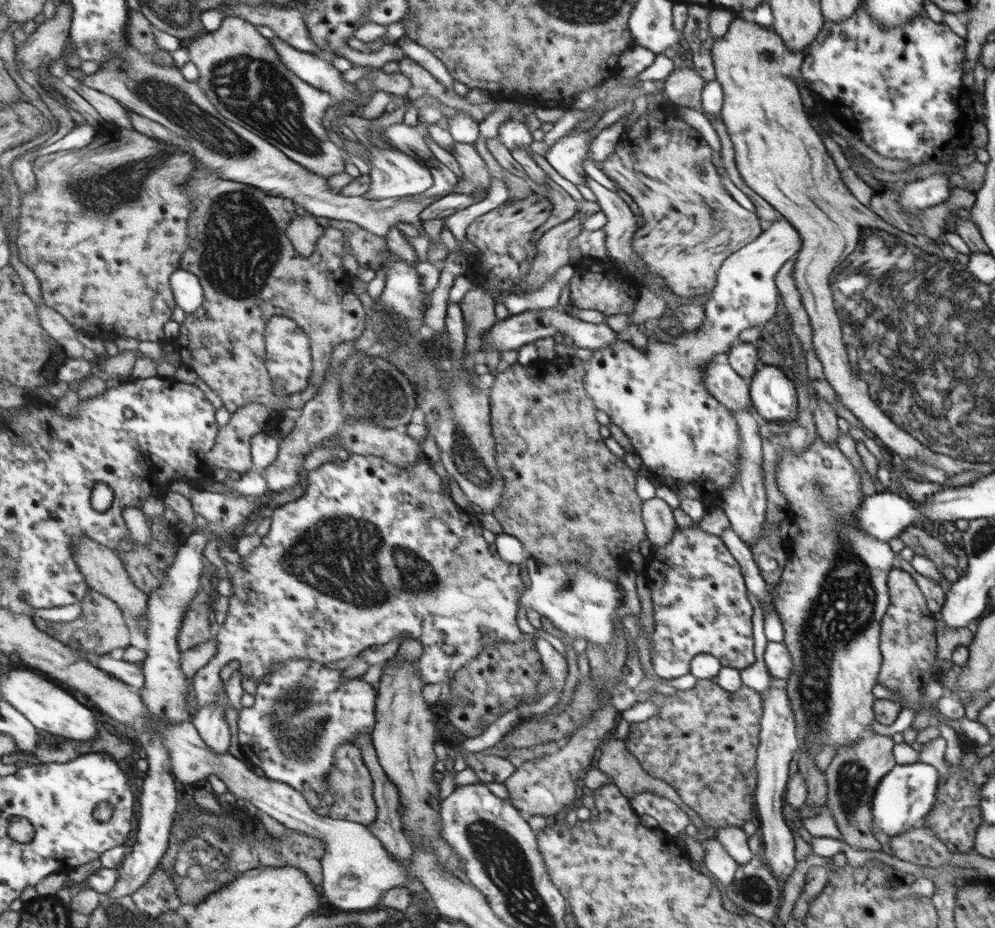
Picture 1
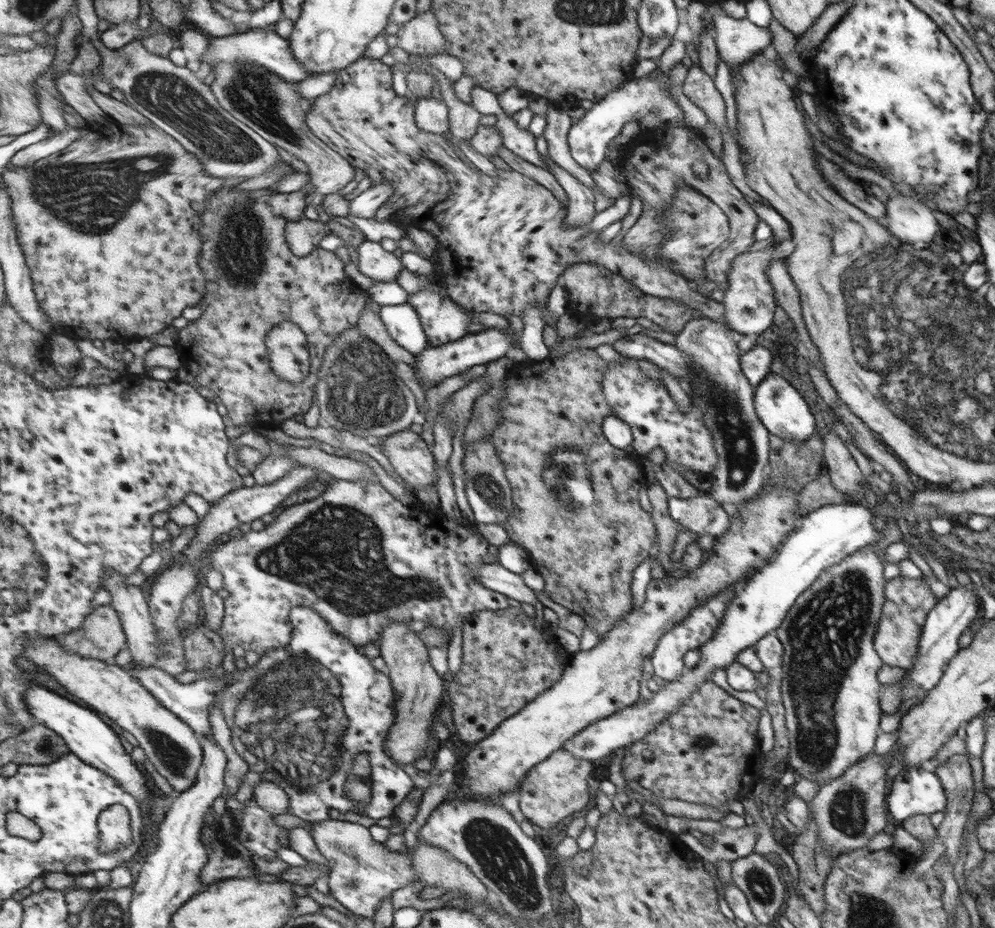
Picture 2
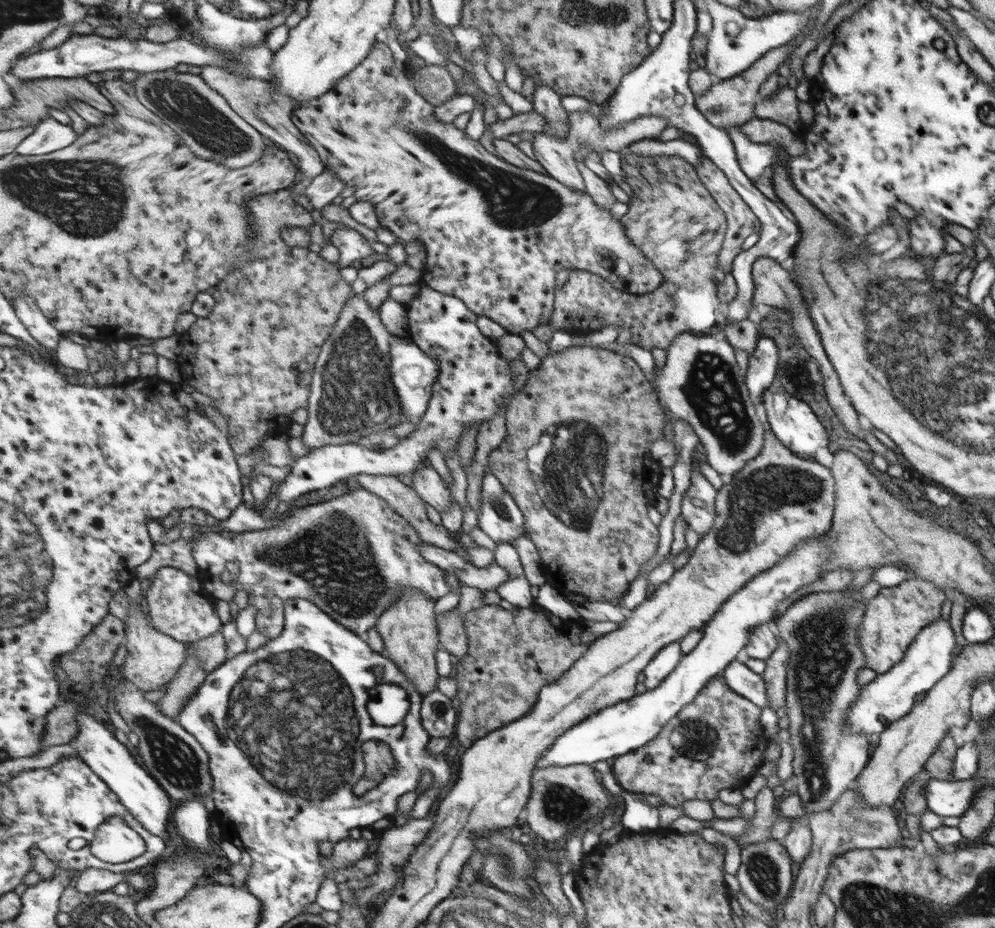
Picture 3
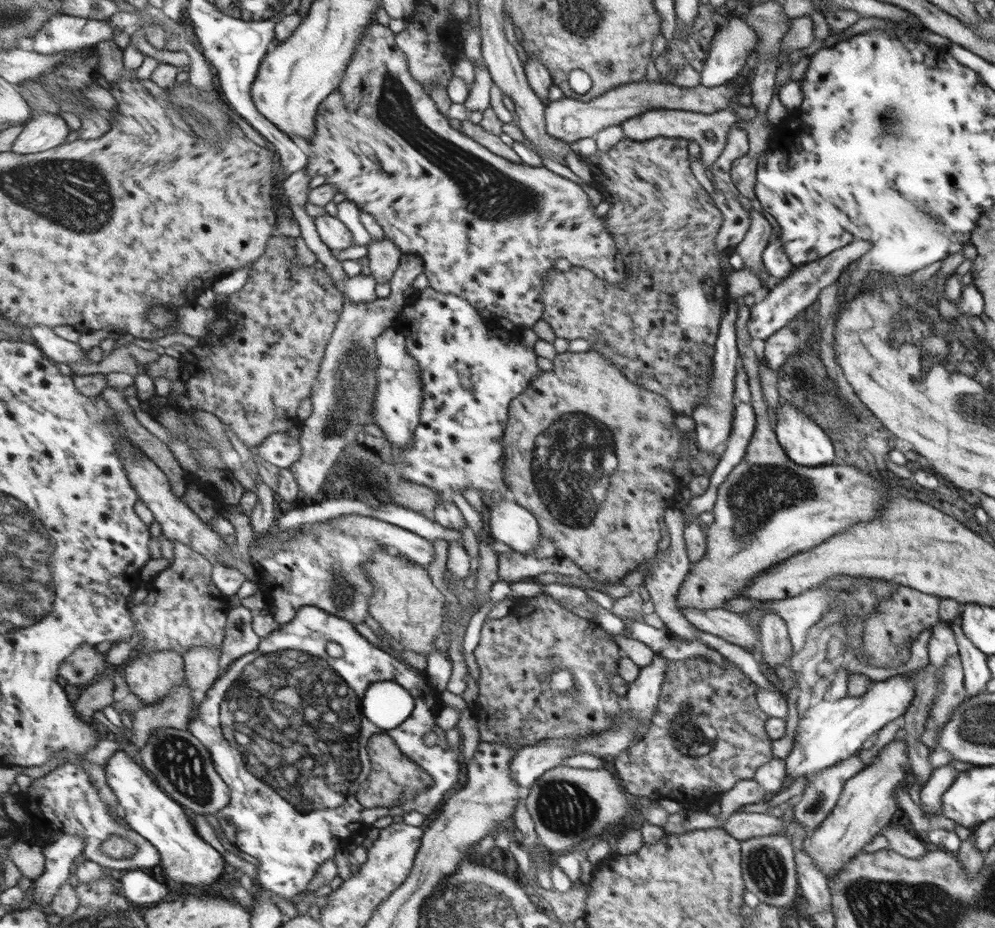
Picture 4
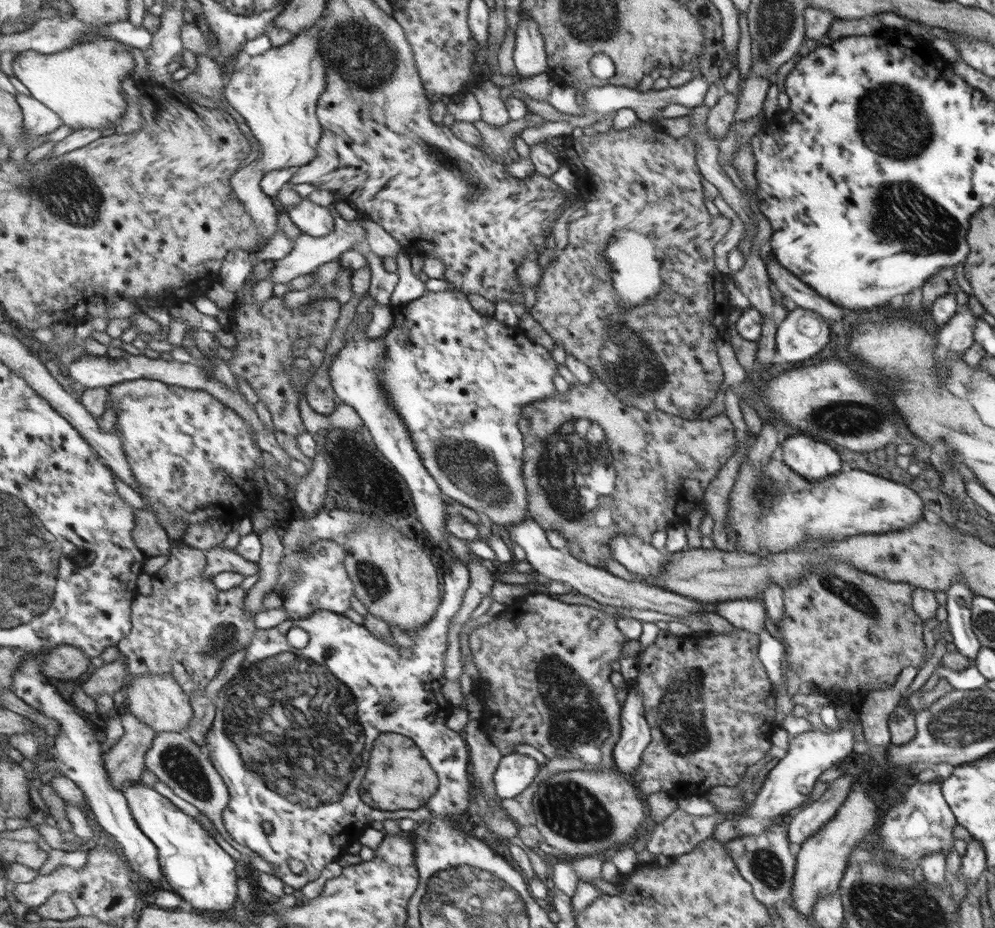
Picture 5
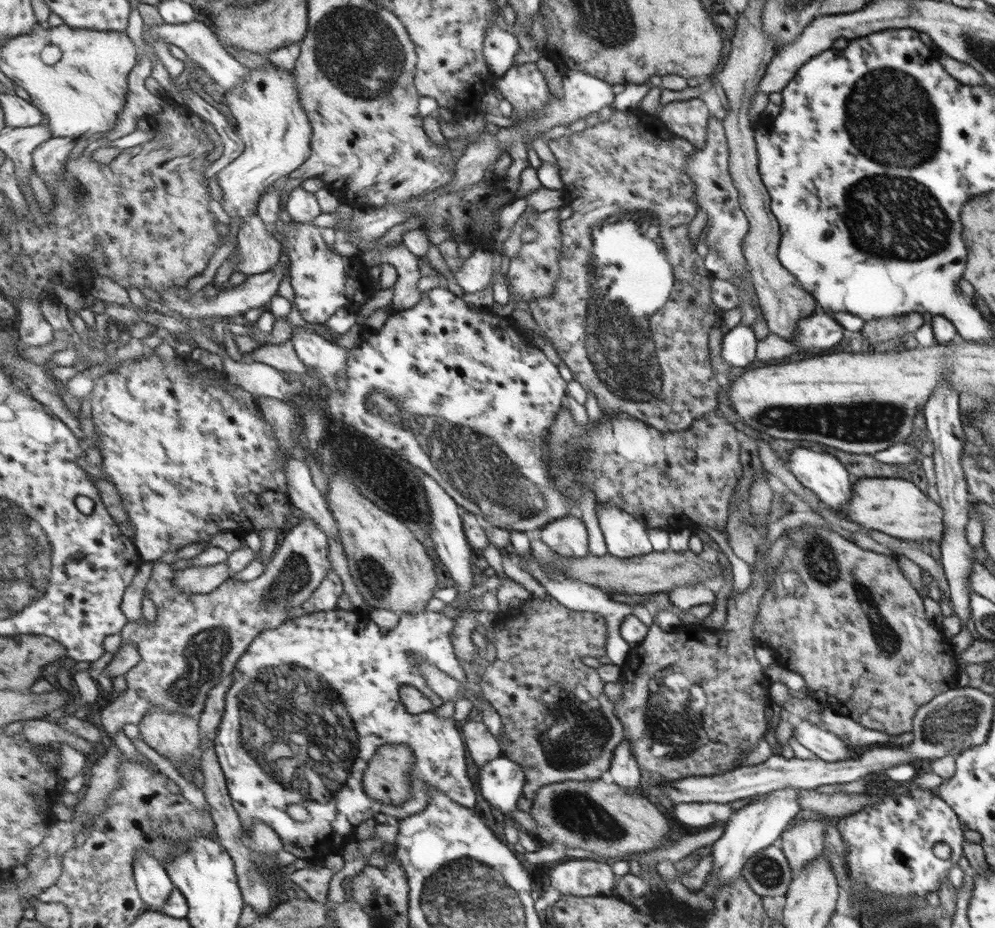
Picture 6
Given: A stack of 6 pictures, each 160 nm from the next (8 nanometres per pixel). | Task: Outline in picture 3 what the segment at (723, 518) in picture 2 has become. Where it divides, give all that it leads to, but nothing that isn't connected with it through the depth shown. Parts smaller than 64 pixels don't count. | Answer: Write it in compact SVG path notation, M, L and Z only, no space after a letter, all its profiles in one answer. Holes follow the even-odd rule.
M693 471L691 485L682 497L681 516L701 536L710 532L715 521L717 490L700 473Z

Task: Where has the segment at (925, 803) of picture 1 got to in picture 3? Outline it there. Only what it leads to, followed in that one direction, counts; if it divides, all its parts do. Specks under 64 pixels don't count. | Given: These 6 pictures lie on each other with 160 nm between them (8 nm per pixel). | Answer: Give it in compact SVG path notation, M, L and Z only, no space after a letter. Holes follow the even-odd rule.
M932 778L923 788L927 808L938 816L961 817L972 808L977 798L977 782L974 778L960 781L940 781Z

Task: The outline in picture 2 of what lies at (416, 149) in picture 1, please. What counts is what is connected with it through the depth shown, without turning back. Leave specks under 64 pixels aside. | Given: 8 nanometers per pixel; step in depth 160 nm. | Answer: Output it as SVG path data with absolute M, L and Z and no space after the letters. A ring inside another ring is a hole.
M420 98L415 110L418 127L432 134L443 134L449 131L449 112L445 102L430 98Z

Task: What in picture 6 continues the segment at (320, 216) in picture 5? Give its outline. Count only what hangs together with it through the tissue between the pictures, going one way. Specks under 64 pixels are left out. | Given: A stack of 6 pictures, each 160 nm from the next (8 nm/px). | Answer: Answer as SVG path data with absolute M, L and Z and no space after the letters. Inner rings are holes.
M299 187L289 194L286 207L288 219L296 220L298 223L314 225L314 220L323 214L319 198L312 192Z

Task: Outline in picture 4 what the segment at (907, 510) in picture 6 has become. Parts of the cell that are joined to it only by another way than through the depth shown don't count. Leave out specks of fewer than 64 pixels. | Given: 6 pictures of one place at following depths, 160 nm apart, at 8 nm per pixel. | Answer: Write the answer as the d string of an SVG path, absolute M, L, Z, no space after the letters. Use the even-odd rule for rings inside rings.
M744 302L739 303L739 315L737 321L735 322L735 328L737 332L737 349L740 353L740 360L743 362L743 367L748 375L749 388L751 391L751 404L755 410L756 416L756 426L750 439L748 448L746 449L746 454L742 459L742 462L730 472L726 477L726 480L718 487L717 490L717 500L713 506L711 516L713 516L714 522L711 522L708 525L708 532L705 536L707 540L707 551L704 553L704 556L697 560L695 563L690 565L690 573L686 576L681 588L680 594L678 594L676 601L678 609L682 606L691 606L691 608L701 608L702 610L710 610L711 608L722 608L726 604L727 600L730 598L736 598L739 596L739 593L742 593L742 590L756 577L760 572L765 572L766 569L769 569L771 566L777 565L779 562L785 561L787 558L792 557L796 553L801 553L810 549L813 549L814 546L821 545L822 542L828 541L830 537L836 536L838 533L841 533L844 529L849 529L852 525L857 525L858 523L863 523L864 521L869 521L872 519L877 519L878 512L884 504L884 496L886 496L886 488L882 484L878 484L876 480L872 480L870 476L862 476L856 468L852 468L852 465L846 465L843 463L824 465L824 466L800 466L798 463L795 463L793 459L785 453L785 449L780 445L780 441L777 438L777 433L773 430L774 424L769 418L769 401L765 397L763 386L761 383L761 372L759 369L759 358L754 353L754 348L752 347L752 337L748 332L748 321L751 317L751 310L748 308Z

